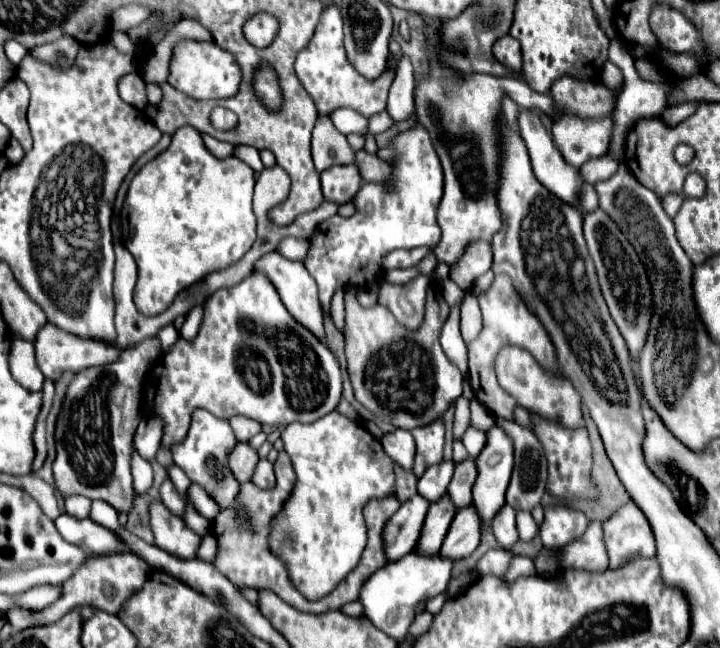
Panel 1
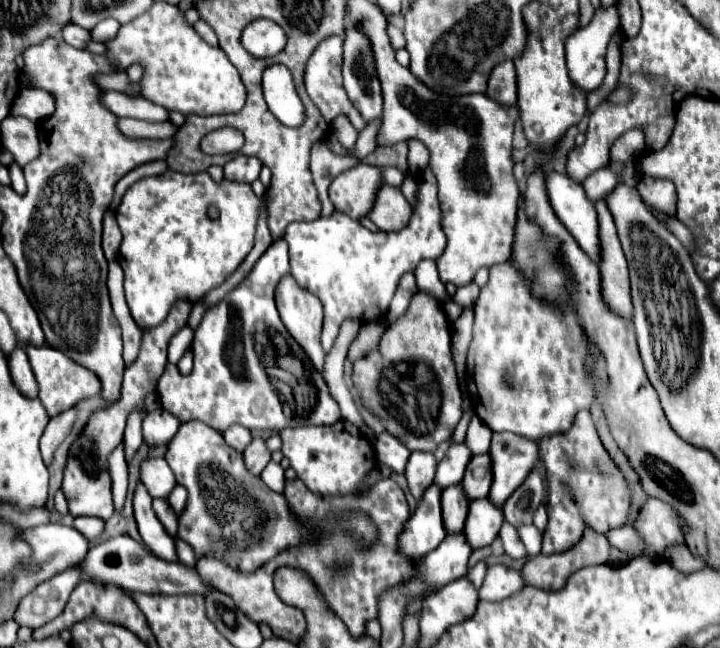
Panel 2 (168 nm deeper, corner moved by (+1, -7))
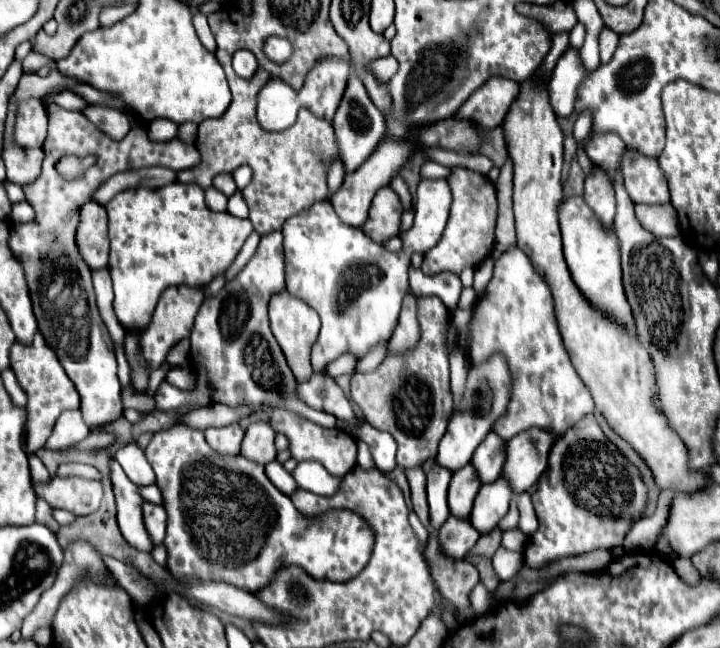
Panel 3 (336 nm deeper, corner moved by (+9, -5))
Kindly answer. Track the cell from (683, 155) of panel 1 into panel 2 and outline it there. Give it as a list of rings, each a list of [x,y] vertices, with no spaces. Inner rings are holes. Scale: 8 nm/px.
[[[644,177],[638,183],[638,189],[646,203],[650,203],[670,215],[676,215],[676,187],[670,179]]]

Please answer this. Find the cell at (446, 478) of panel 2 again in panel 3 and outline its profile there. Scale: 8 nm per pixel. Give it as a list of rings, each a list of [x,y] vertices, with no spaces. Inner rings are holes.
[[[500,353],[470,367],[468,379],[466,379],[466,389],[464,389],[464,395],[460,401],[460,409],[454,409],[454,413],[450,415],[448,431],[442,437],[440,447],[438,447],[438,455],[436,455],[438,465],[446,465],[446,469],[456,471],[462,465],[470,463],[474,449],[492,431],[494,421],[506,413],[506,407],[510,403],[510,391],[512,391],[510,369],[508,369],[506,359]]]

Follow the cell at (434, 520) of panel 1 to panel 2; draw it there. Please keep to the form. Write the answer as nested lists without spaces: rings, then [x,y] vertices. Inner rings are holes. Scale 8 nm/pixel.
[[[446,487],[442,491],[442,521],[448,535],[458,535],[464,527],[468,513],[468,499],[462,495],[462,487]]]

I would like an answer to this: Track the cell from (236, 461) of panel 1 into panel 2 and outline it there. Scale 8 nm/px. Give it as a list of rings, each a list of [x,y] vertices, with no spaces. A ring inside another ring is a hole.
[[[256,437],[246,449],[244,449],[244,465],[252,475],[260,475],[262,469],[268,465],[270,461],[270,451],[264,445],[264,439]]]

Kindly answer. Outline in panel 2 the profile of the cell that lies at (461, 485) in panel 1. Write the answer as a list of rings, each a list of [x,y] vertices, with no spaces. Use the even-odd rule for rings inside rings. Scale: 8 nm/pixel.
[[[474,455],[468,465],[462,479],[462,489],[468,501],[482,499],[488,495],[492,483],[492,469],[490,469],[490,455]]]

